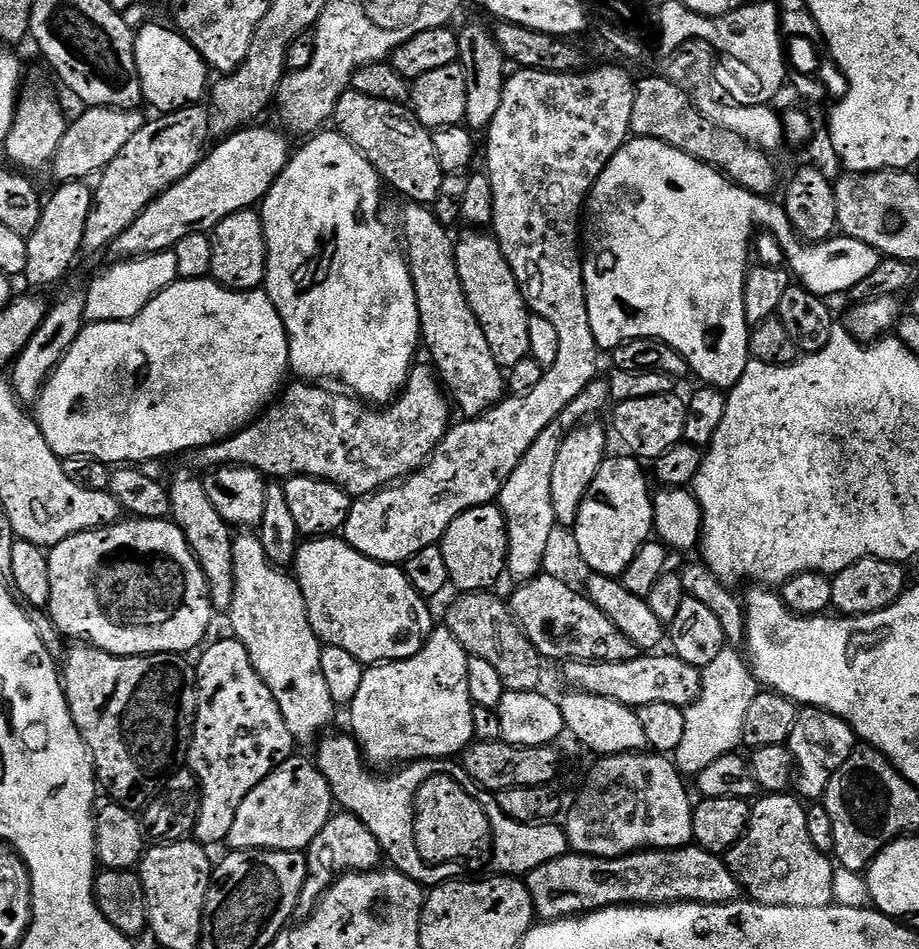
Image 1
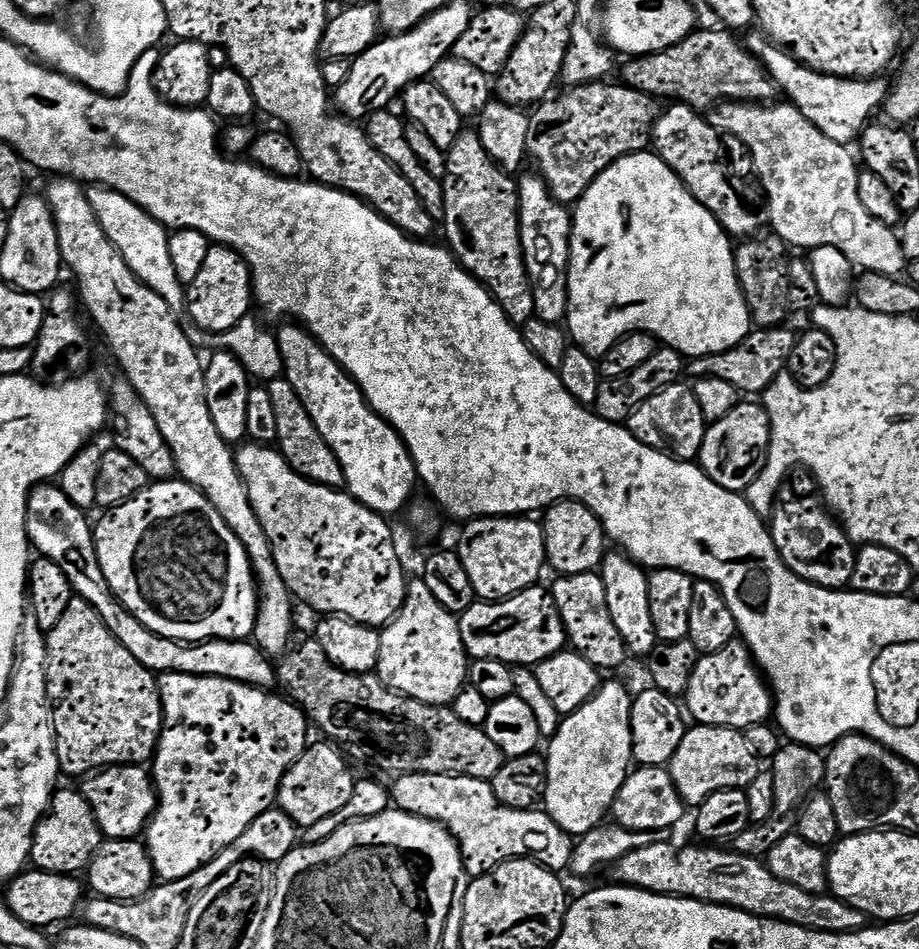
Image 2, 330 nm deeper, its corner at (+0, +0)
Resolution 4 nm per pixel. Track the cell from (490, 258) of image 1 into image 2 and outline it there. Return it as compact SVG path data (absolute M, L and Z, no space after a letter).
M461 131L452 148L447 149L446 159L448 169L444 175L444 197L446 210L442 227L448 235L447 247L453 256L460 261L461 266L480 281L492 297L502 306L508 319L517 326L522 326L536 315L532 283L524 265L524 251L520 241L520 194L518 184L509 173L502 171L486 154L486 146L482 146L479 131Z

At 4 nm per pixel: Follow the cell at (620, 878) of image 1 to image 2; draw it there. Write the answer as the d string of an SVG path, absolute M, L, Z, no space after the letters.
M671 842L662 844L655 844L654 846L646 846L642 850L634 850L630 854L626 854L626 858L622 858L614 866L614 872L621 885L629 888L643 888L645 892L658 892L665 896L682 896L685 900L700 900L703 904L722 904L725 908L737 908L743 912L749 912L752 916L759 916L769 920L784 920L787 924L797 924L803 928L809 928L815 932L857 932L860 928L869 927L870 918L862 910L858 910L854 906L850 906L846 902L842 902L834 895L825 894L819 896L818 894L810 894L806 890L798 890L798 886L790 886L790 882L782 882L782 878L778 878L771 870L768 869L767 863L763 859L754 856L743 856L731 850L725 850L720 846L700 846L704 848L675 848Z

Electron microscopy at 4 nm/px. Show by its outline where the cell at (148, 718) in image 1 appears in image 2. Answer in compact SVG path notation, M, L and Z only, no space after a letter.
M74 598L70 602L70 606L66 606L66 614L62 614L58 626L54 626L54 630L50 630L46 634L46 639L48 641L48 698L52 706L52 721L56 727L56 749L58 750L61 773L65 777L80 776L79 778L84 778L97 770L113 766L147 765L156 755L156 749L160 743L160 732L164 728L164 707L160 701L157 673L151 672L146 666L142 666L142 662L138 662L138 658L131 656L130 650L126 650L126 646L122 646L122 642L118 642L118 638L114 638L114 634L110 634L110 630L106 630L106 622L102 622L102 618L98 618L98 610L94 610L94 606L90 606L90 602L79 598Z

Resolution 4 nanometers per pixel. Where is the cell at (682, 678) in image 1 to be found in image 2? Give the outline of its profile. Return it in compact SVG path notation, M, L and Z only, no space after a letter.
M734 639L722 650L701 655L686 693L686 712L696 724L741 730L763 724L773 715L774 697L743 640Z

